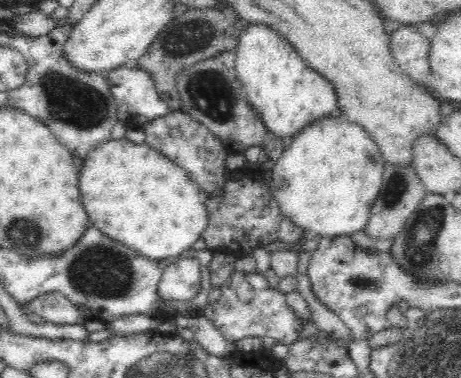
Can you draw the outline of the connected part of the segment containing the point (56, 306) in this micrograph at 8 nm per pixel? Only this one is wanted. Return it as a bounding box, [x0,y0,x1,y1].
[21,292,86,325]

